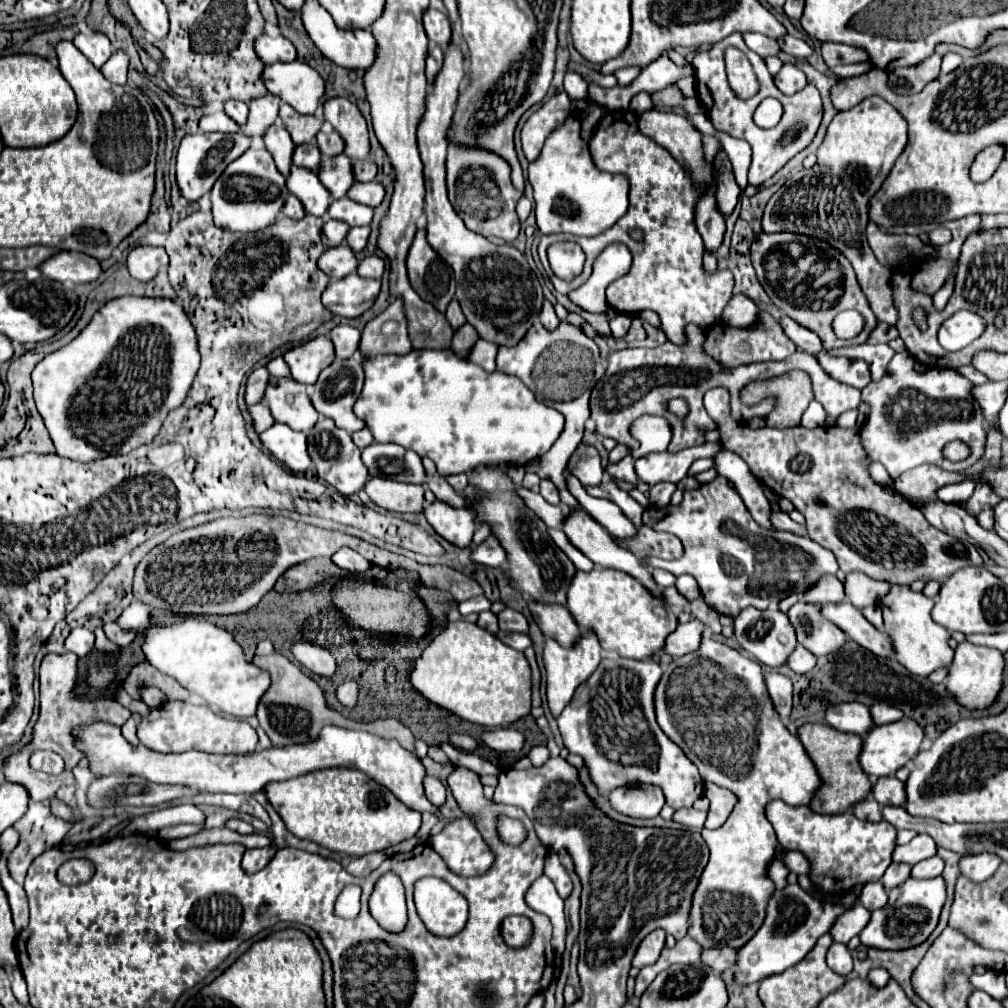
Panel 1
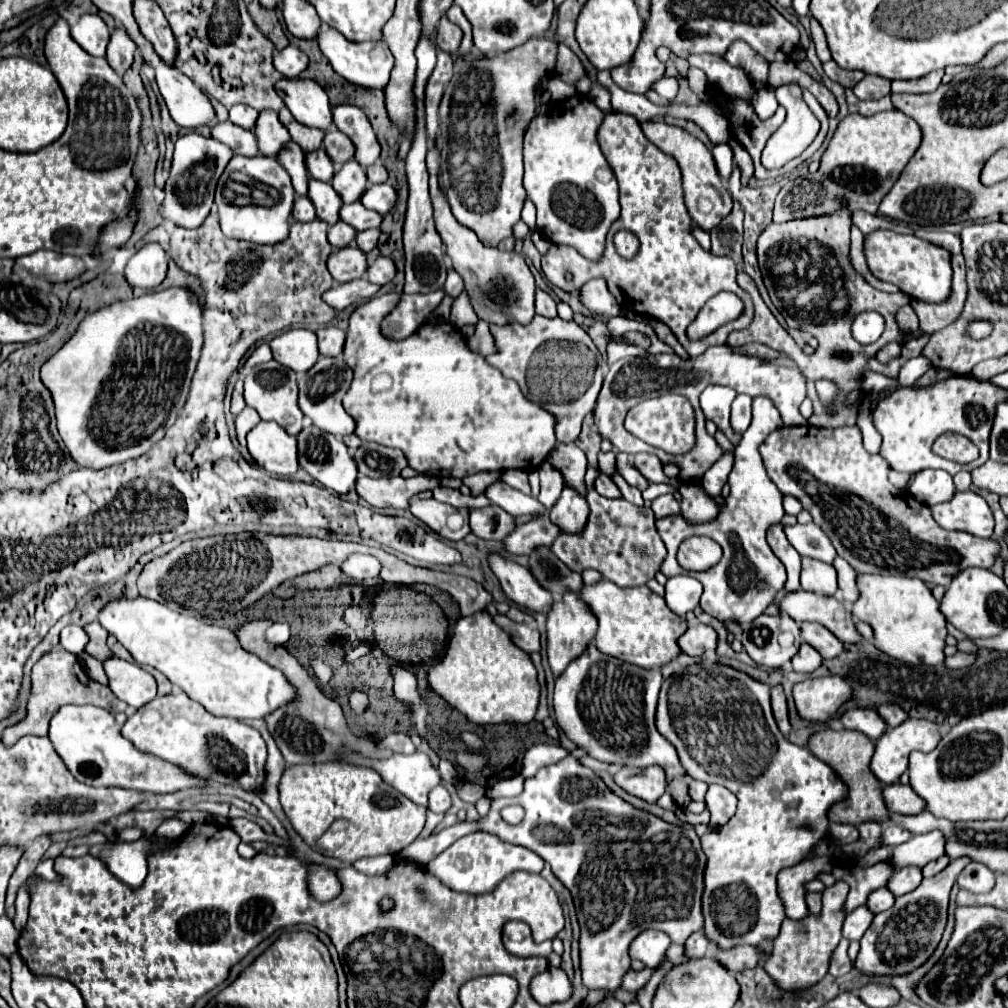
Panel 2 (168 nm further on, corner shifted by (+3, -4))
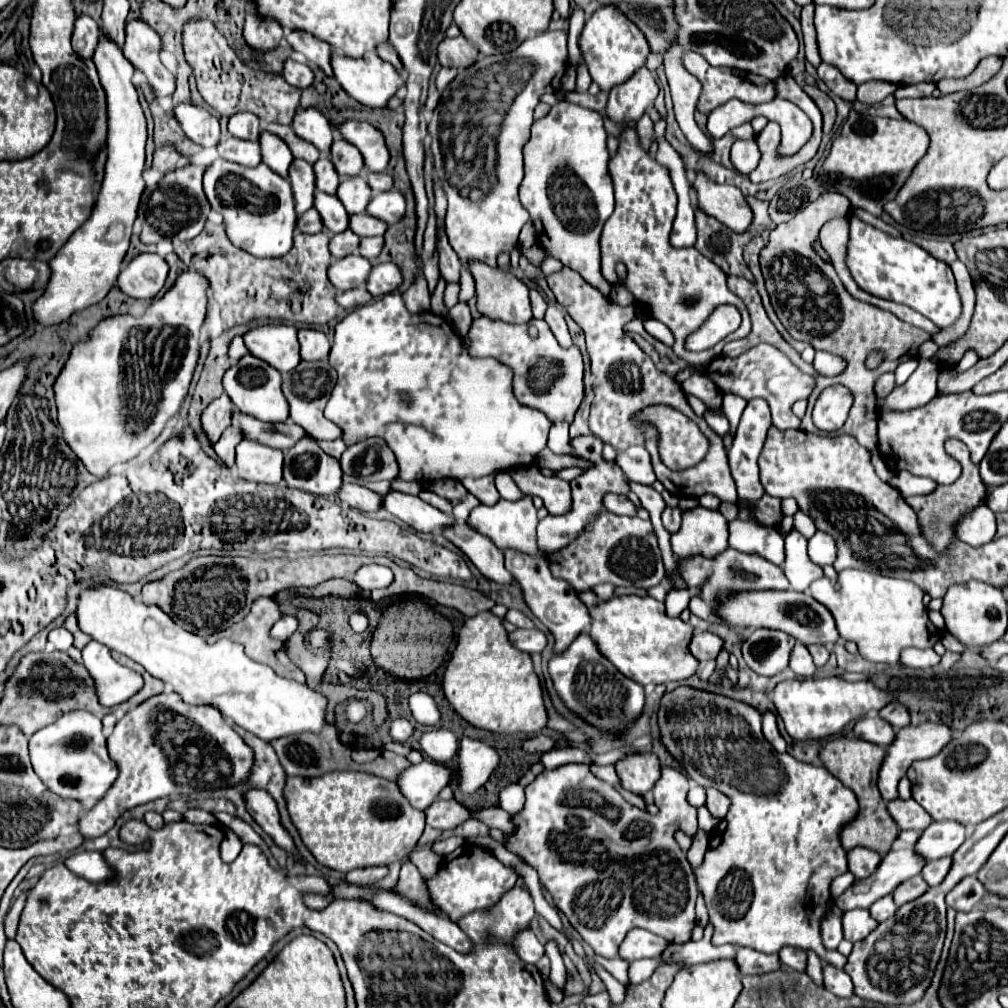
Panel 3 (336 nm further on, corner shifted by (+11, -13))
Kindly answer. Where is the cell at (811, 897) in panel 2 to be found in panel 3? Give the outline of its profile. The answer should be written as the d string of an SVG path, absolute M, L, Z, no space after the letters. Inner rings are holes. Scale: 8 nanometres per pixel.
M810 950L810 952L806 952L806 954L808 954L808 968L806 968L806 974L812 976L812 980L822 986L822 962L820 962L818 956L814 954L814 950Z

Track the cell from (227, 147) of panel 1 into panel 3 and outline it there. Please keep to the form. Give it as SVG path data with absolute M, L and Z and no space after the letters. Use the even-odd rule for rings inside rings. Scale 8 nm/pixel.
M188 164L182 168L176 168L164 176L164 180L154 188L146 190L146 196L140 206L140 222L142 232L140 238L144 244L156 244L162 238L166 240L192 240L196 238L210 212L210 204L206 200L206 194L202 190L202 176L206 172L206 166Z

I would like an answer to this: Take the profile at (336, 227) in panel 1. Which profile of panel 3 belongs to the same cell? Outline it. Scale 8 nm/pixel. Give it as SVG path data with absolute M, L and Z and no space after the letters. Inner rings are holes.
M344 230L330 240L330 254L334 258L344 258L348 254L358 254L358 250L356 250L358 242L360 242L360 238L352 230Z

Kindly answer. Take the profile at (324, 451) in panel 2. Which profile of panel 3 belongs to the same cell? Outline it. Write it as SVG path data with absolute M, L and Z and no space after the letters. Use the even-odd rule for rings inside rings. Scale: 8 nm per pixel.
M304 436L284 456L284 480L290 488L318 496L334 496L342 486L342 468L316 440Z

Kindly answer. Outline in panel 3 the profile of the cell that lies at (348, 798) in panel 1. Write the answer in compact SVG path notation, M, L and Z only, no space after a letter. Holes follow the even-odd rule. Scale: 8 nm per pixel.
M334 770L318 778L288 776L284 786L284 798L288 804L290 820L296 826L304 846L326 868L346 874L348 870L354 870L354 868L386 866L404 858L406 854L412 854L410 860L418 866L424 878L430 878L438 870L438 854L434 854L432 850L414 852L416 840L422 836L422 830L424 830L424 812L408 804L408 800L400 794L396 782L390 782L366 772L342 772L342 770Z

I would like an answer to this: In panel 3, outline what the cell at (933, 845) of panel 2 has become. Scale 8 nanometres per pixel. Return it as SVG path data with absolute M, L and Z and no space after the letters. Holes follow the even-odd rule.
M932 822L914 846L914 852L924 860L938 860L952 856L966 840L966 828L958 822Z

